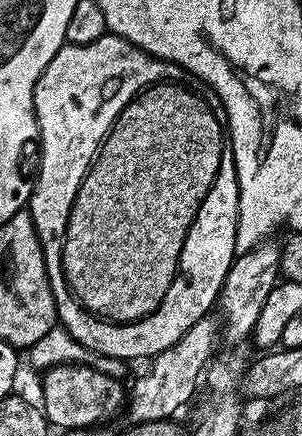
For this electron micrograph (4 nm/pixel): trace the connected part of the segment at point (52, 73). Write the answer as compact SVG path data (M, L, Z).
M107 35L96 39L96 43L84 43L83 45L67 43L63 45L60 51L56 51L52 63L48 63L48 67L44 67L44 71L34 88L34 118L38 121L38 141L40 146L42 145L42 170L38 173L38 182L36 180L33 182L28 212L36 227L36 235L40 239L40 247L48 271L48 283L52 287L52 295L58 312L57 324L70 333L72 339L76 339L82 344L83 349L91 354L99 353L102 357L119 357L122 361L130 361L133 357L147 357L147 359L157 357L159 353L172 347L172 343L179 341L201 317L207 316L215 308L218 293L222 290L224 279L234 262L240 191L238 190L234 151L226 147L222 150L216 179L212 183L208 195L204 195L196 219L184 239L184 247L180 251L180 259L178 260L178 273L168 287L168 295L164 295L164 299L160 303L160 307L156 307L156 311L152 311L141 321L125 323L107 321L84 308L81 301L71 291L64 271L64 259L62 258L64 239L74 200L80 191L80 183L84 179L84 175L89 171L91 163L94 162L94 156L98 154L102 140L114 126L114 121L120 115L120 111L149 86L164 82L182 83L187 80L187 77L188 74L182 66L153 57L151 53L145 53L143 49L136 47L122 37Z

